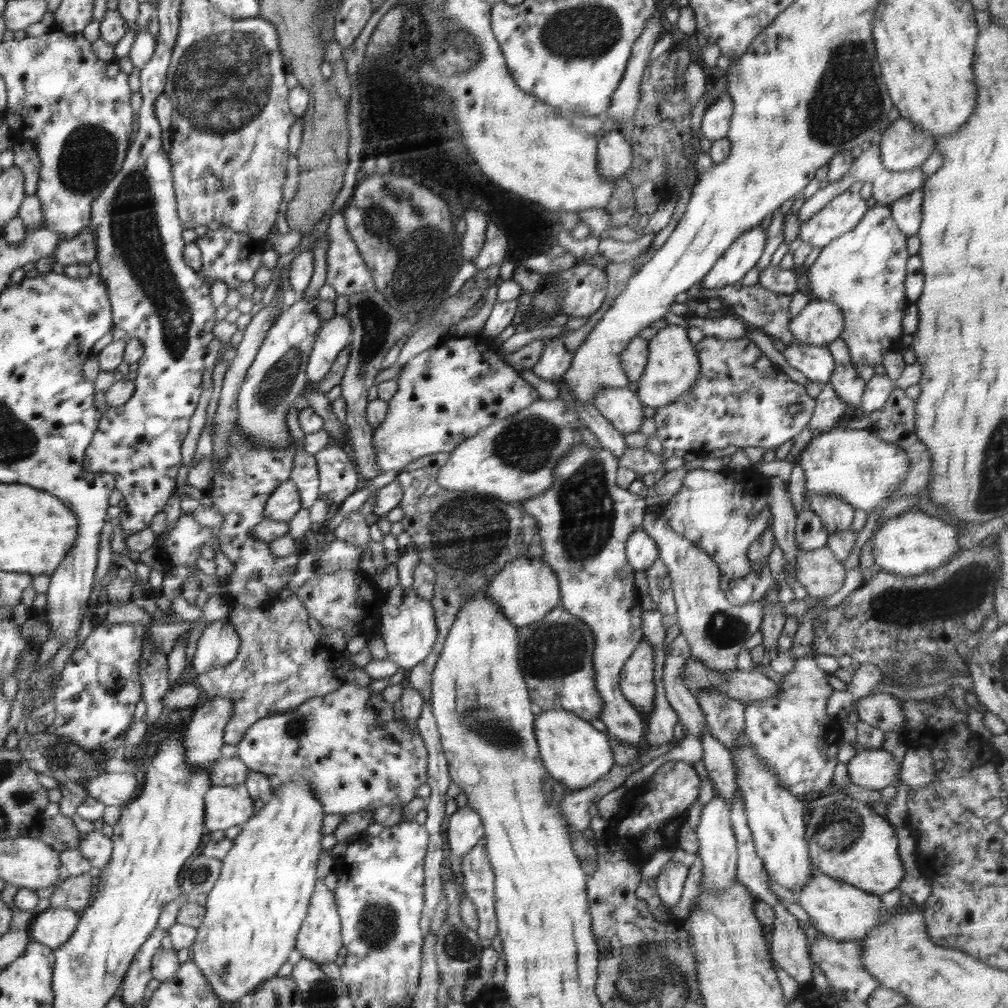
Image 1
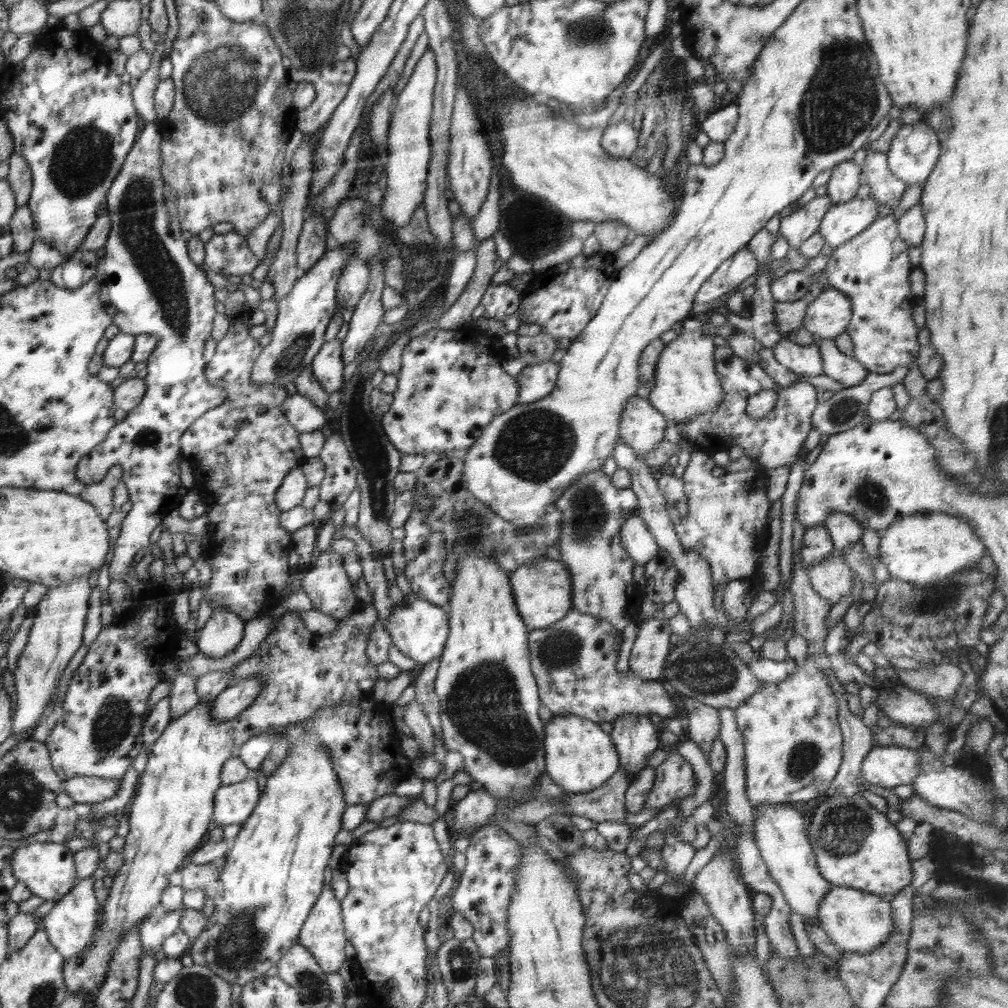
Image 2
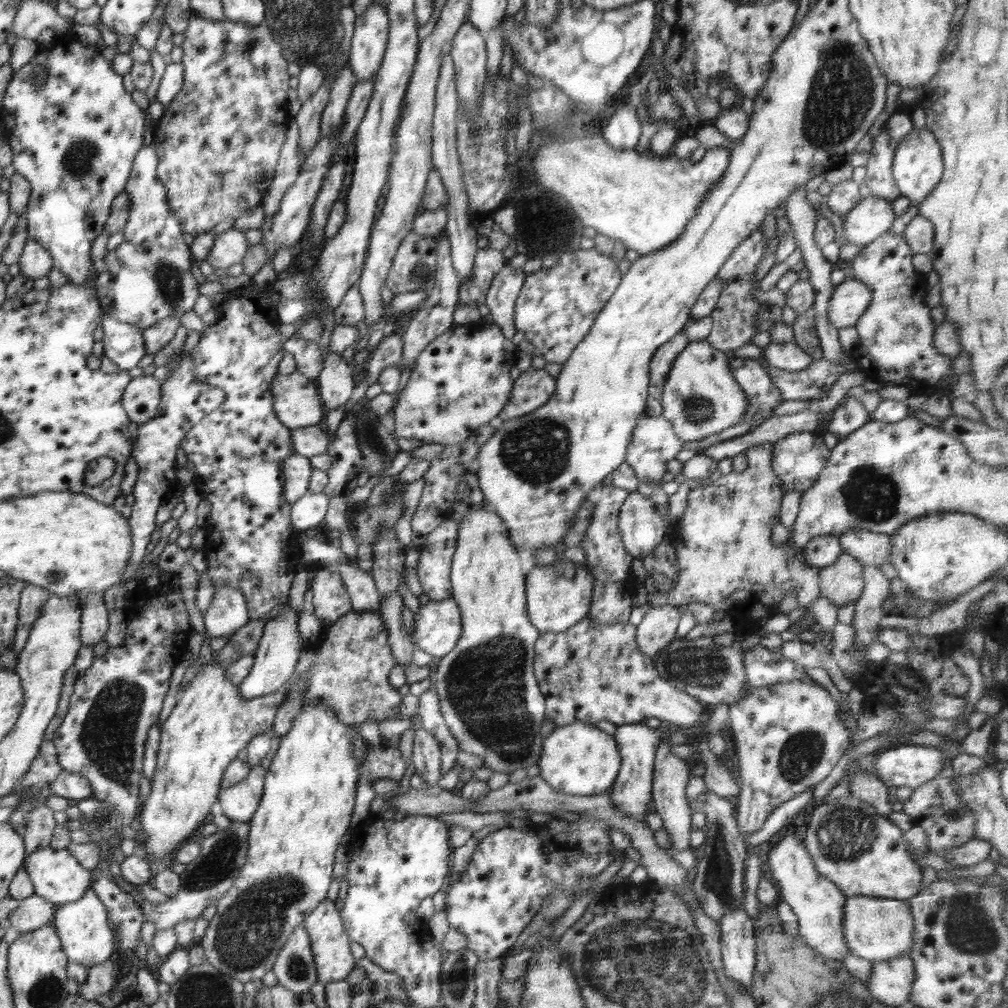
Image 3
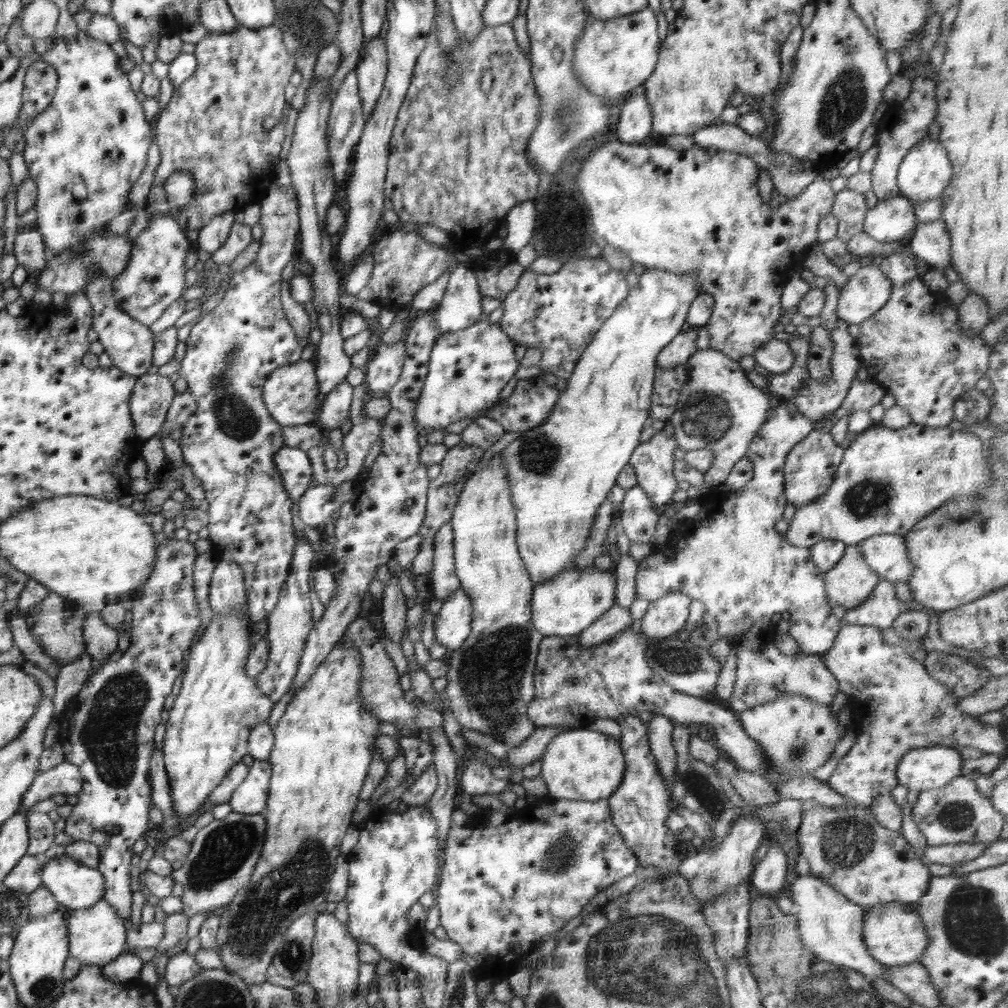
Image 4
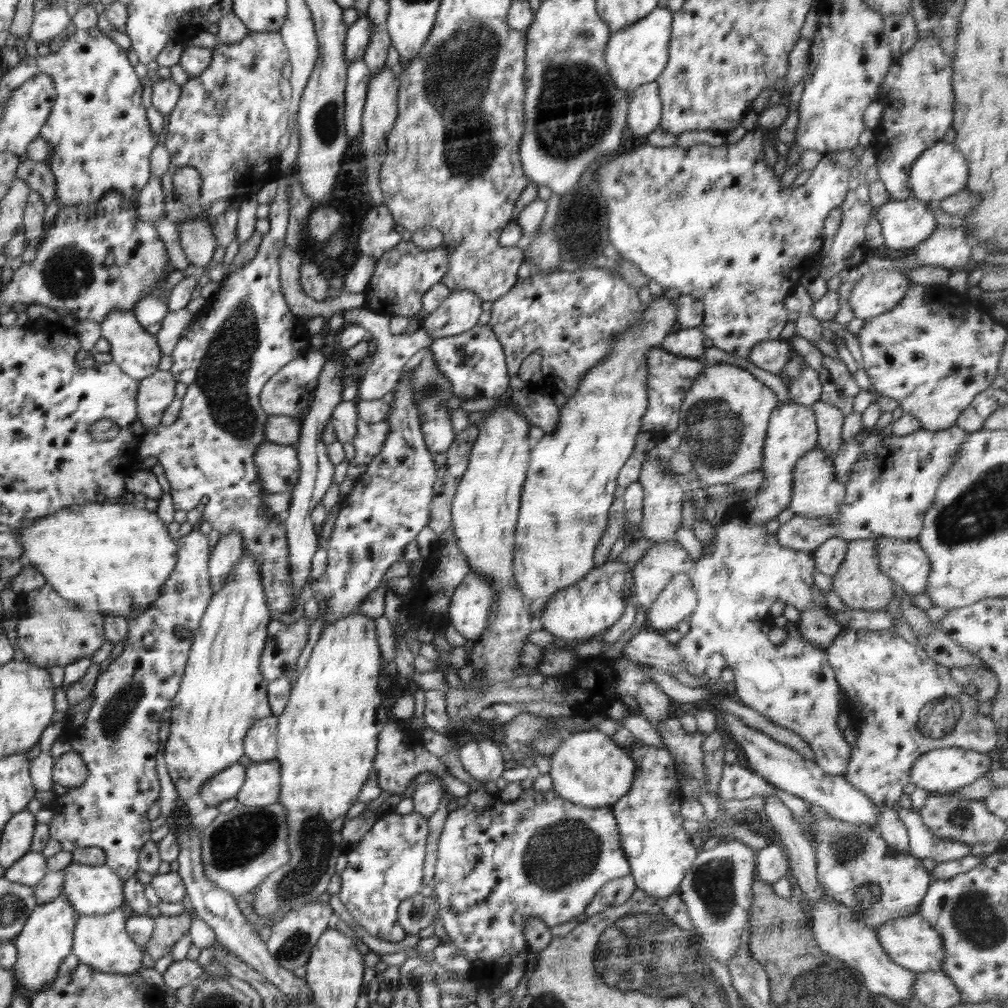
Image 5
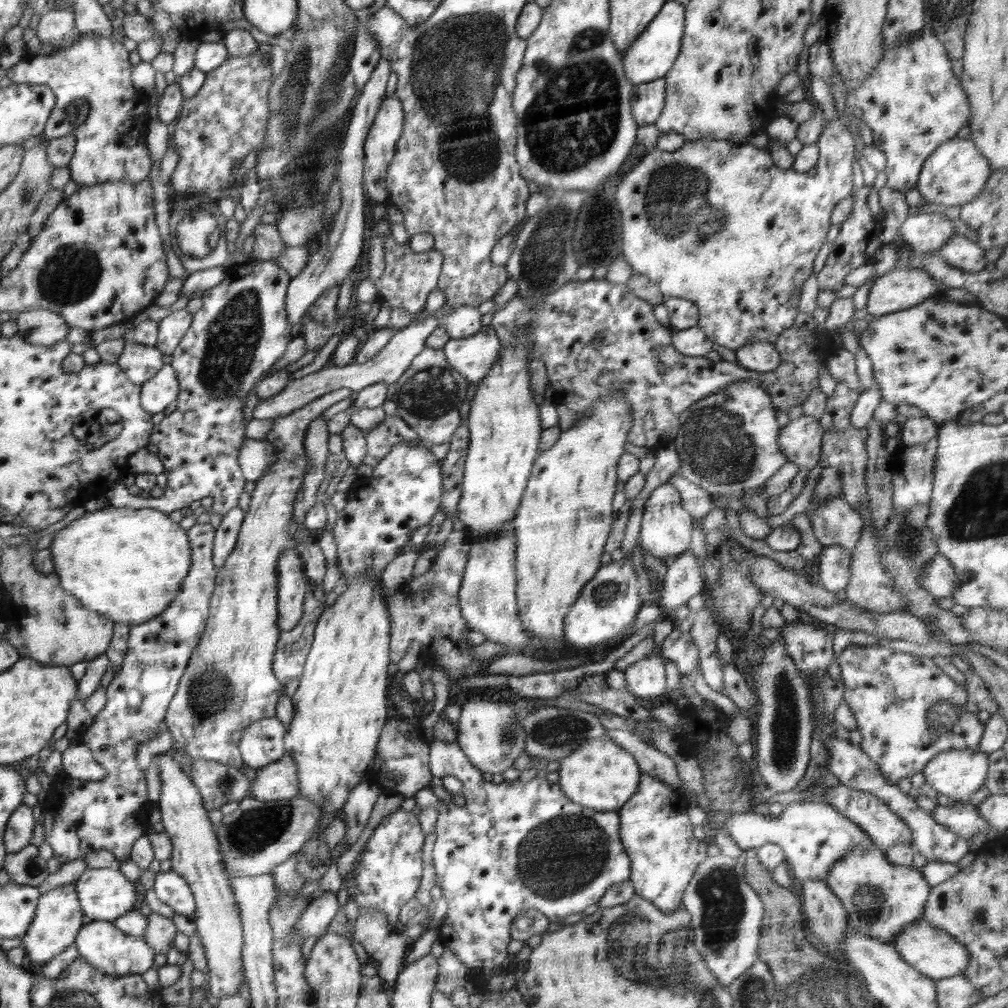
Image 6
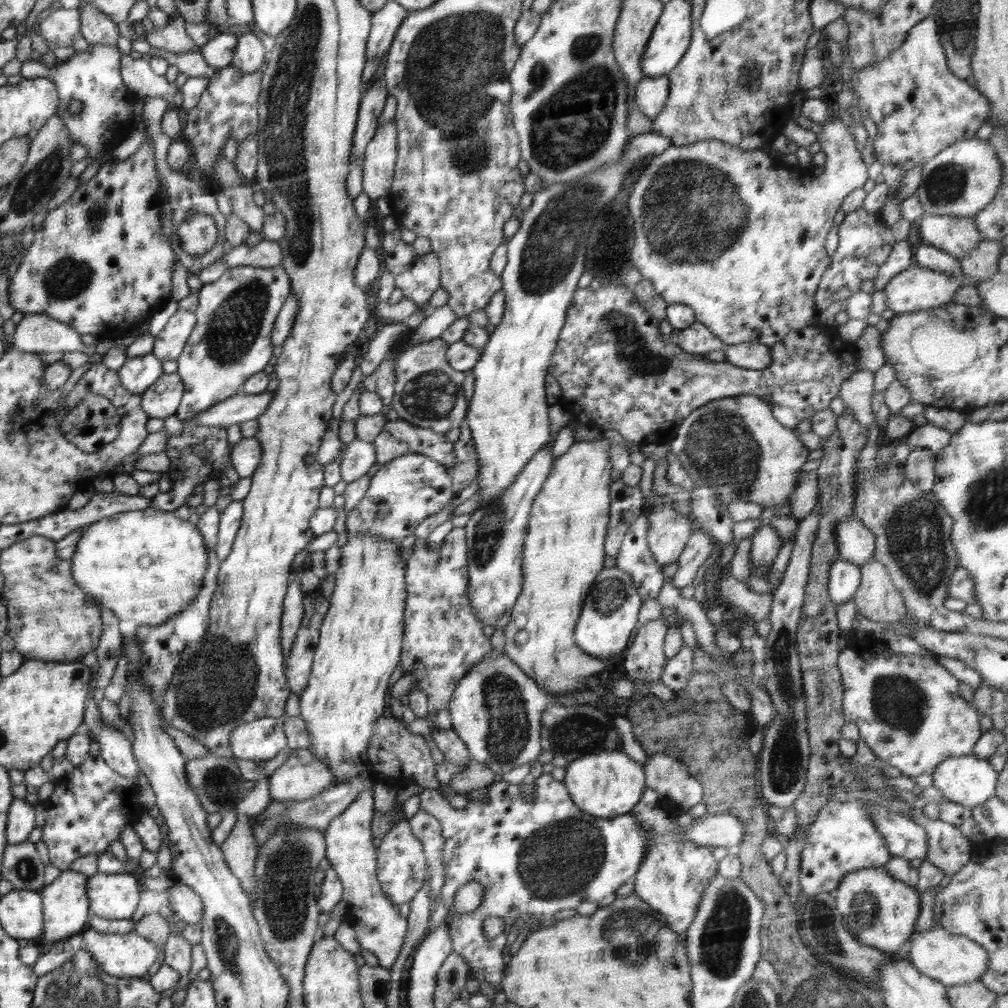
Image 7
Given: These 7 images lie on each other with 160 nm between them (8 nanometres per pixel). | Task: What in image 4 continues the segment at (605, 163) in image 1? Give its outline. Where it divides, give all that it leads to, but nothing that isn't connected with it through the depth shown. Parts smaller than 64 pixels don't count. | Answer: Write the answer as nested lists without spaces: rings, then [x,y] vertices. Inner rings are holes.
[[[640,86],[622,106],[616,138],[620,142],[638,144],[652,131],[652,111]]]

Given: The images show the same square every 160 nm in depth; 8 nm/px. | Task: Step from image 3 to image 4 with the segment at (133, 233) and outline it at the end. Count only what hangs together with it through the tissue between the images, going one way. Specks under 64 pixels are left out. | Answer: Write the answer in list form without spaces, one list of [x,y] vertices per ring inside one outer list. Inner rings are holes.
[[[152,212],[148,228],[138,234],[137,246],[133,248],[133,258],[127,270],[112,283],[118,306],[142,324],[156,323],[166,308],[182,297],[186,276],[184,260],[190,250],[182,230],[174,218]]]

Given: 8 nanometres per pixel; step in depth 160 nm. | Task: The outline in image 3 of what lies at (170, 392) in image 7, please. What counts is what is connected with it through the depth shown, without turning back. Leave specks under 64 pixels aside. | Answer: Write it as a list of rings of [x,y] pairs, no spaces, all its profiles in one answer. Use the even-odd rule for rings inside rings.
[[[152,375],[131,378],[121,400],[121,405],[128,413],[130,421],[140,426],[159,413],[161,384]]]

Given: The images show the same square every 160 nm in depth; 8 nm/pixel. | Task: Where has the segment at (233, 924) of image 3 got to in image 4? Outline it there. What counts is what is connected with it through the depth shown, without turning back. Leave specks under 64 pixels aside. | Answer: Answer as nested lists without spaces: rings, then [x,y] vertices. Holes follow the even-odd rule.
[[[337,644],[330,651],[326,660],[316,669],[316,672],[303,684],[302,689],[294,694],[292,700],[286,708],[284,716],[280,718],[278,726],[273,730],[274,742],[273,750],[267,762],[271,765],[271,779],[269,782],[268,800],[264,810],[266,819],[266,836],[262,847],[262,852],[256,861],[254,872],[250,875],[250,880],[244,888],[240,888],[235,897],[228,903],[226,910],[219,916],[219,930],[216,935],[217,954],[219,954],[222,964],[240,977],[245,983],[260,984],[266,979],[267,970],[278,950],[278,946],[283,942],[283,936],[286,929],[294,922],[296,918],[302,916],[305,912],[310,912],[319,904],[327,901],[329,884],[333,877],[337,865],[337,858],[340,855],[340,844],[346,831],[352,824],[352,813],[356,810],[356,804],[360,802],[360,791],[364,784],[368,768],[374,760],[374,742],[375,737],[382,732],[385,722],[372,717],[368,709],[362,707],[360,701],[360,683],[361,683],[361,656],[357,648],[349,648],[347,644]]]

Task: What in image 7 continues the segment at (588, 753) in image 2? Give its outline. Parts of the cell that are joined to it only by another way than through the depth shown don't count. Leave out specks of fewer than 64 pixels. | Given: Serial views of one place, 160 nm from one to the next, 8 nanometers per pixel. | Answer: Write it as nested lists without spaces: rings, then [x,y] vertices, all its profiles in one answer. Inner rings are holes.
[[[621,749],[616,752],[596,752],[570,762],[562,781],[574,804],[584,814],[600,819],[612,819],[632,812],[647,787],[643,766],[636,764]]]

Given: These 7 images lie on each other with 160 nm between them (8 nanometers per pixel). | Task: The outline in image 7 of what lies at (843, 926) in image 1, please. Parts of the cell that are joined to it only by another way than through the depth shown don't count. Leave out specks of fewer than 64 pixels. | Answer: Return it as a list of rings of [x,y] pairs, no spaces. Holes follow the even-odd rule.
[[[938,925],[911,936],[909,960],[921,974],[944,984],[947,988],[978,982],[989,968],[988,951],[981,944],[967,936],[952,934]]]

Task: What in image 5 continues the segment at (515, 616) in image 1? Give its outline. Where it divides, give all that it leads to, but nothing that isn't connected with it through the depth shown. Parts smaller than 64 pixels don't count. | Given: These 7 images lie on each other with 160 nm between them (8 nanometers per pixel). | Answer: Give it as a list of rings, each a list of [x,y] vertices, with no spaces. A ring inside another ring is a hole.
[[[608,560],[606,563],[594,567],[580,582],[558,591],[545,604],[544,611],[539,616],[542,623],[541,631],[551,632],[557,638],[578,642],[600,637],[605,630],[608,630],[621,618],[632,580],[633,570],[624,562]],[[618,572],[624,574],[625,586],[610,585],[608,580]]]

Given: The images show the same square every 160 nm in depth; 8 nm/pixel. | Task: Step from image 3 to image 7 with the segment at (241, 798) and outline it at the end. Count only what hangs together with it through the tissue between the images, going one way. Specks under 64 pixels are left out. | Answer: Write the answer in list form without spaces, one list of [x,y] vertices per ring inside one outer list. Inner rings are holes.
[[[310,750],[292,751],[286,762],[269,776],[269,793],[274,801],[301,801],[320,794],[332,785],[333,776]]]

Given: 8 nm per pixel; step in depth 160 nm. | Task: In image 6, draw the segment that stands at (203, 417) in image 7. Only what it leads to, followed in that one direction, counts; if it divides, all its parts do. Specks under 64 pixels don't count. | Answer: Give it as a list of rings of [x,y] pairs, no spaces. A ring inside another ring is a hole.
[[[434,314],[418,316],[406,328],[396,330],[390,342],[370,362],[364,362],[364,364],[350,363],[341,367],[329,364],[317,372],[310,373],[300,379],[290,380],[287,388],[280,390],[278,394],[268,400],[259,401],[259,404],[254,408],[253,418],[275,419],[276,417],[286,416],[302,408],[302,406],[315,398],[322,396],[322,394],[328,394],[338,388],[349,388],[353,392],[358,392],[366,388],[366,386],[372,386],[376,383],[386,383],[388,388],[390,384],[396,382],[408,370],[414,358],[422,350],[425,350],[428,336],[438,327],[439,319],[434,317]]]

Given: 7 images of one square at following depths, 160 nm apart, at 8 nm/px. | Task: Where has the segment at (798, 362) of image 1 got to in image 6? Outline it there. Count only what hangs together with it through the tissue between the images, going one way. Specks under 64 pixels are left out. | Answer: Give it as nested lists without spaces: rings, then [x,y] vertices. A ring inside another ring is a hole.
[[[758,342],[736,350],[740,366],[757,372],[770,372],[778,368],[780,356],[773,343]]]

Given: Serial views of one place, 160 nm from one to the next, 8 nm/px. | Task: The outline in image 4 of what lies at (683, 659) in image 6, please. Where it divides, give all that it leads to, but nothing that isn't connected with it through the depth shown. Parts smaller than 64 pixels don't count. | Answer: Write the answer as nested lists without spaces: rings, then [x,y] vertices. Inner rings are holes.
[[[781,400],[772,417],[758,430],[754,442],[749,444],[753,478],[734,494],[726,488],[725,483],[709,490],[706,496],[700,499],[700,512],[691,518],[694,520],[692,532],[682,538],[682,544],[686,548],[670,546],[670,562],[668,548],[664,548],[662,552],[654,548],[648,557],[639,562],[637,568],[635,591],[638,597],[656,601],[670,592],[681,592],[704,603],[706,613],[697,625],[691,627],[689,638],[698,648],[707,649],[720,639],[730,642],[732,651],[737,656],[734,693],[729,701],[729,709],[735,712],[756,708],[758,704],[776,700],[784,693],[788,696],[802,696],[830,707],[834,697],[840,692],[836,677],[827,669],[825,663],[820,661],[820,654],[825,654],[832,648],[836,635],[842,628],[838,617],[832,612],[831,602],[825,591],[824,573],[814,564],[809,548],[791,545],[785,535],[775,529],[776,523],[783,519],[787,505],[783,477],[786,457],[795,444],[809,435],[812,429],[813,422],[804,416],[793,402]],[[784,611],[791,616],[788,633],[795,638],[800,648],[794,655],[780,653],[773,644],[776,632],[771,618],[772,615]]]

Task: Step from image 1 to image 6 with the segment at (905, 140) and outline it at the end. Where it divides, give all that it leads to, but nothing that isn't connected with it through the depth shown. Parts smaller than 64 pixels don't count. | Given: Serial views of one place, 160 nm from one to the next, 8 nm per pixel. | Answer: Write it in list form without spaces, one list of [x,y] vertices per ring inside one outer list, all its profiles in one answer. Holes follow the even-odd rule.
[[[956,136],[942,143],[924,161],[915,188],[926,203],[961,207],[961,204],[969,203],[980,194],[991,174],[989,160],[978,152],[975,143]]]

